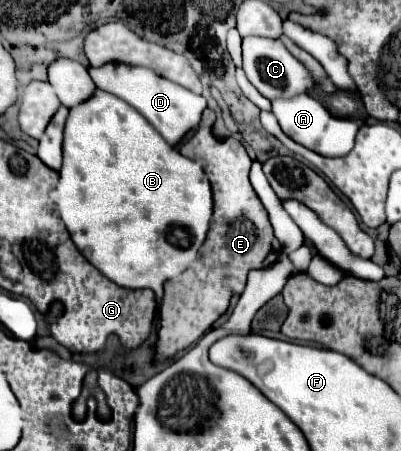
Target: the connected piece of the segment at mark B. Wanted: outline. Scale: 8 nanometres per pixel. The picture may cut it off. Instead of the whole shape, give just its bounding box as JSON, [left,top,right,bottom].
[56,90,212,302]

